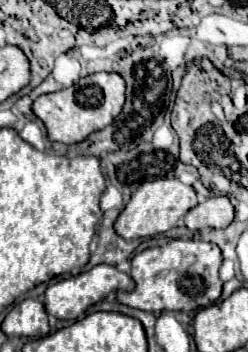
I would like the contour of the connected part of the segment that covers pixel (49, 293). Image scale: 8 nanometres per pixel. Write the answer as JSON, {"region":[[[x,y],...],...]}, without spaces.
{"region":[[[100,264],[100,266],[94,266],[88,272],[64,278],[64,280],[48,286],[48,290],[44,294],[46,296],[44,298],[44,306],[46,306],[46,312],[52,314],[54,318],[60,318],[60,320],[78,320],[78,318],[84,316],[88,306],[104,300],[110,292],[114,292],[114,290],[132,290],[134,286],[136,286],[134,280],[128,274],[120,272],[116,266]]]}

